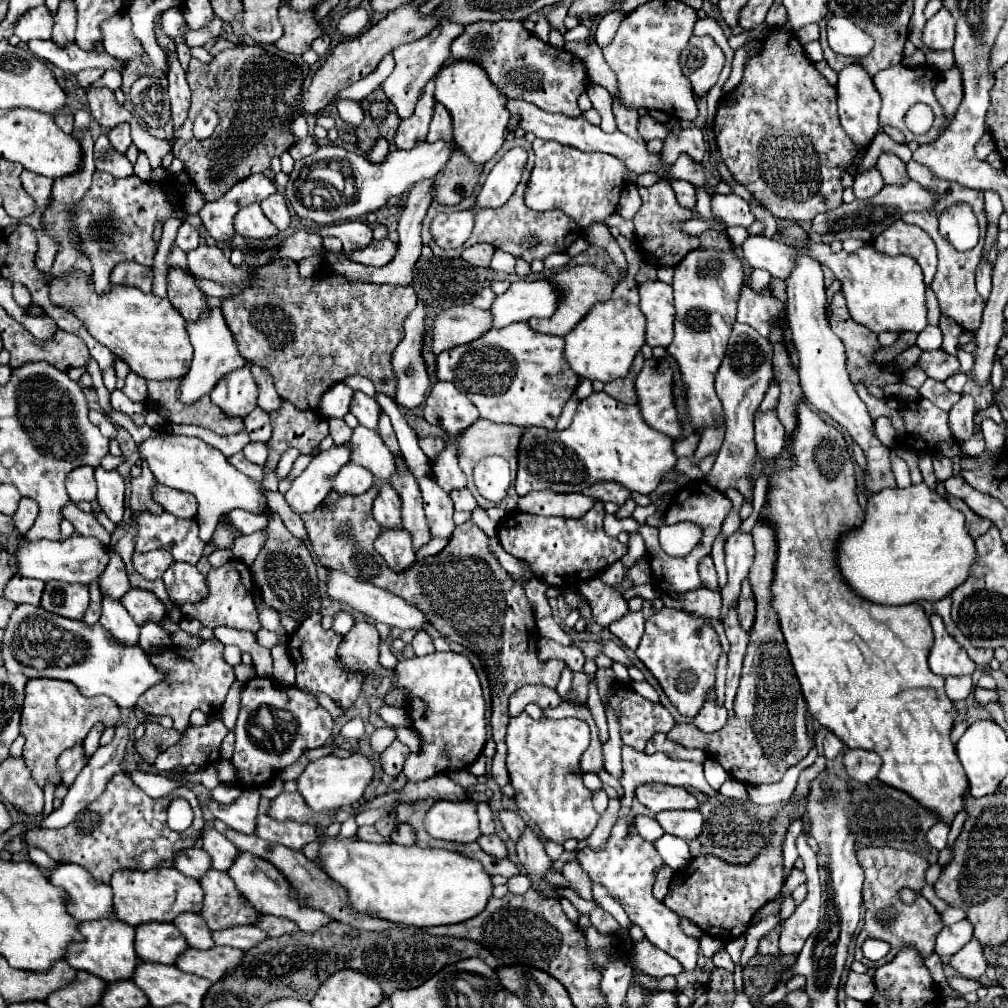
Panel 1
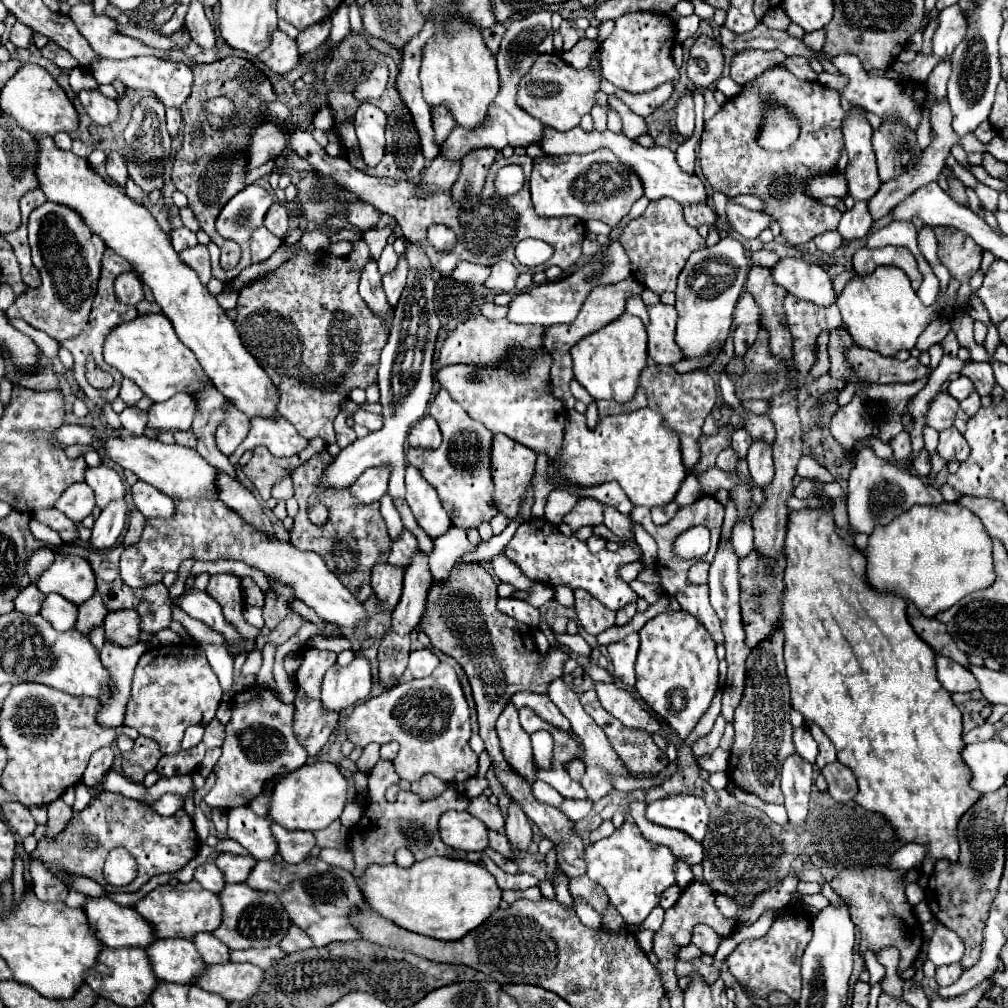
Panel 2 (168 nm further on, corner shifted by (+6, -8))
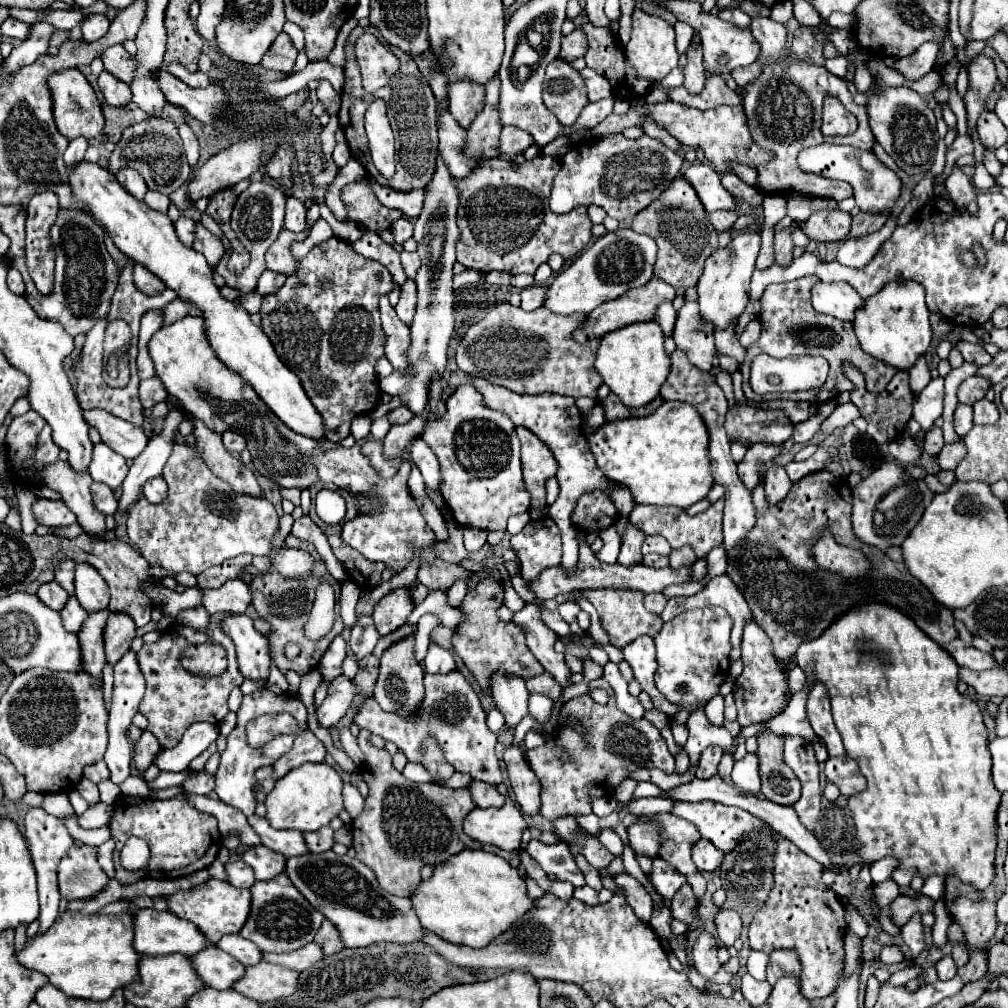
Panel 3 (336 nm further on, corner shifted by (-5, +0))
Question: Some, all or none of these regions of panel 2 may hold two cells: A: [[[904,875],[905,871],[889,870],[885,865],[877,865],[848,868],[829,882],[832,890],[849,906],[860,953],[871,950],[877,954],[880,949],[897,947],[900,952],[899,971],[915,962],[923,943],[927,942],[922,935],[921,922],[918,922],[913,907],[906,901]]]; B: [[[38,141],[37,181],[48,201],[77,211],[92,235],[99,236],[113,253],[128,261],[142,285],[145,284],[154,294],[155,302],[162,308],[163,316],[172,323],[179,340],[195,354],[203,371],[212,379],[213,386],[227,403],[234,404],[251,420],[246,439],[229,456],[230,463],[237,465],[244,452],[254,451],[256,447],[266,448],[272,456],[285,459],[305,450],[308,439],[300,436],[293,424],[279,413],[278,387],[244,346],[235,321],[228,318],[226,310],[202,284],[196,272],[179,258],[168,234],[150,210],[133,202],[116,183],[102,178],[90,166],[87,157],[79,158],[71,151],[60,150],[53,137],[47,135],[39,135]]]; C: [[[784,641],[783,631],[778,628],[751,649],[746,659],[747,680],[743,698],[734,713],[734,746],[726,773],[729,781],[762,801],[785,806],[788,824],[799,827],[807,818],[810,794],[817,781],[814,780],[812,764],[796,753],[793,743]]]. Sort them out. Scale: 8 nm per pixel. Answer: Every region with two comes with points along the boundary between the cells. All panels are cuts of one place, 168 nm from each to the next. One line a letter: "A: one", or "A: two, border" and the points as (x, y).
A: one
B: two, border (281, 417), (257, 416), (251, 421)
C: two, border (795, 753), (790, 754), (780, 766), (780, 790), (784, 798), (783, 805)

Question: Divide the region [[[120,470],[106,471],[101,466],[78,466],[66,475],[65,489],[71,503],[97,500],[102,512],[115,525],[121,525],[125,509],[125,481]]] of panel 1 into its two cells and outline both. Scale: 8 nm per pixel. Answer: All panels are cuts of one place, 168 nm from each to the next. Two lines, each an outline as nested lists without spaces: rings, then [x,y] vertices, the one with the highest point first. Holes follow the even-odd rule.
[[[101,466],[95,468],[97,483],[96,500],[109,520],[115,525],[121,525],[125,509],[125,481],[120,470],[106,471]]]
[[[78,466],[66,475],[65,489],[71,498],[71,503],[79,501],[92,502],[97,496],[95,468],[93,466]]]

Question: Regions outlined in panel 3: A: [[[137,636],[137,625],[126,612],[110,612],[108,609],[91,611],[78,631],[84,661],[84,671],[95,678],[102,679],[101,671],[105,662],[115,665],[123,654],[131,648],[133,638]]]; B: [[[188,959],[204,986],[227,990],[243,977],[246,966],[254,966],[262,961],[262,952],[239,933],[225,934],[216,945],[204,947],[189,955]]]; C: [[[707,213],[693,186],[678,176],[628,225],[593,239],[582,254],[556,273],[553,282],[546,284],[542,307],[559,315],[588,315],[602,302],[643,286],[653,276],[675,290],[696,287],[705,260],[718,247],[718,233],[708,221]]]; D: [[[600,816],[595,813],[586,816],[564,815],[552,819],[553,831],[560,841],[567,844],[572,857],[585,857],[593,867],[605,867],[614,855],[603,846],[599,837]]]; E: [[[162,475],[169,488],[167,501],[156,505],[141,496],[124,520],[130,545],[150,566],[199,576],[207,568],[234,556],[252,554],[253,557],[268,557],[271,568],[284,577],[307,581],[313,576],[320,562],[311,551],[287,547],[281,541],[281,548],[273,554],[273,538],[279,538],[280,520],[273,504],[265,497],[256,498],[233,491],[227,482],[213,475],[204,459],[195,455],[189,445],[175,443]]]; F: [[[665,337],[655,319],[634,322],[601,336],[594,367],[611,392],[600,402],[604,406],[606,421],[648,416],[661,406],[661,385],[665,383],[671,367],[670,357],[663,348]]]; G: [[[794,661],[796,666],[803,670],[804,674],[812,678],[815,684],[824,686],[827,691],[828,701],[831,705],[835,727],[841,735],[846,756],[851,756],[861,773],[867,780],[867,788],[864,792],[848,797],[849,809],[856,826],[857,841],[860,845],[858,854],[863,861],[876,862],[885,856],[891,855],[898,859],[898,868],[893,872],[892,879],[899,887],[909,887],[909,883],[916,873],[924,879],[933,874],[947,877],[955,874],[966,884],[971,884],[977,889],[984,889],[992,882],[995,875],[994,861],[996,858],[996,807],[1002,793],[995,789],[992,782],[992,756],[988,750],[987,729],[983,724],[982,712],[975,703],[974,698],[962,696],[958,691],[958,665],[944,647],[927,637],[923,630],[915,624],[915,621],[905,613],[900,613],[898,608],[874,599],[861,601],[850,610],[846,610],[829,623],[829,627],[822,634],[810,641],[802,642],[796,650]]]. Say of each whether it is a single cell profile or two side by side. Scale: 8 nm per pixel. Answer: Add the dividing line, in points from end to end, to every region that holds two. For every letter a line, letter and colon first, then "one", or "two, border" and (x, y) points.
A: two, border (110, 612), (103, 630), (106, 661)
B: two, border (216, 945), (231, 955), (245, 966)
C: two, border (628, 224), (635, 232), (648, 235), (655, 243), (657, 248), (652, 266), (654, 275)
D: two, border (576, 817), (576, 822), (580, 827), (596, 836)
E: one
F: two, border (611, 393), (614, 393), (627, 406), (631, 407), (642, 405), (659, 395)
G: one

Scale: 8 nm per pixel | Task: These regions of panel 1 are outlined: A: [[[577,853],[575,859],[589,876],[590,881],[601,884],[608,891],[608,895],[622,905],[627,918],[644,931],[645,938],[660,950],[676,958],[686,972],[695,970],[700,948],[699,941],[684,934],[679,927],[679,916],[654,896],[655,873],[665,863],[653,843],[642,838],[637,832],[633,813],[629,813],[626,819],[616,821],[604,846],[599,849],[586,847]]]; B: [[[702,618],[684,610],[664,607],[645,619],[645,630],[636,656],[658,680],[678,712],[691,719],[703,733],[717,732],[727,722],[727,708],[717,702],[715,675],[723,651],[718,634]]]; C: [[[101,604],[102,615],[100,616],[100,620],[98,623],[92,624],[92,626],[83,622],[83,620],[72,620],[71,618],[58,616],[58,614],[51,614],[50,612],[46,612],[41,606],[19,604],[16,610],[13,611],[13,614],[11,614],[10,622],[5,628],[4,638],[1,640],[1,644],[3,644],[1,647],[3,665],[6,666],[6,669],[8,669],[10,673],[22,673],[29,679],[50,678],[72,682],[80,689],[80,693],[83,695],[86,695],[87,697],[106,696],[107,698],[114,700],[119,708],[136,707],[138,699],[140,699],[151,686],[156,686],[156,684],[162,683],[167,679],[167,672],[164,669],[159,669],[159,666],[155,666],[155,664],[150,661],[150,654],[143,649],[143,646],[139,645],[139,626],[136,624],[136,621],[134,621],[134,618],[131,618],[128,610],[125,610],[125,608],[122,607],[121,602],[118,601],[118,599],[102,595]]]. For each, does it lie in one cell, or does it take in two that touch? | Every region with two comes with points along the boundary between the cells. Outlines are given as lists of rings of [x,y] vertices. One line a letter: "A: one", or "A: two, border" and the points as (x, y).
A: one
B: two, border (714, 689), (712, 688), (705, 695), (704, 703), (693, 719)
C: two, border (99, 620), (122, 644), (138, 645)

